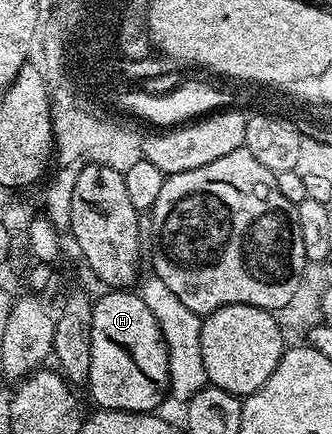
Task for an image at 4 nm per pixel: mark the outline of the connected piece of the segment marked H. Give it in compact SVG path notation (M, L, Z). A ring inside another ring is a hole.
M113 288L93 302L91 316L91 364L89 394L102 410L128 410L131 414L153 412L169 388L169 353L151 308L140 293Z

